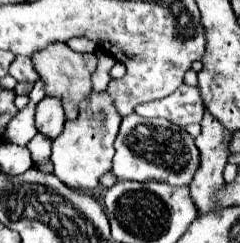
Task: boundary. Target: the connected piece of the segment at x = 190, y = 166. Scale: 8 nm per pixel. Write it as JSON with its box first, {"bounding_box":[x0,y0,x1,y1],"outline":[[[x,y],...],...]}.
{"bounding_box":[113,114,199,186],"outline":[[[129,114],[123,118],[113,156],[113,174],[119,180],[135,182],[167,182],[169,186],[189,186],[193,174],[197,172],[199,150],[189,132],[173,126],[165,118],[143,118]]]}

